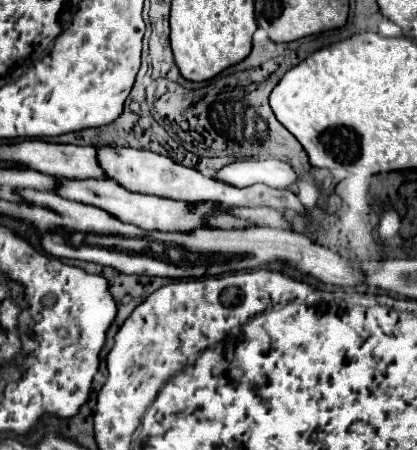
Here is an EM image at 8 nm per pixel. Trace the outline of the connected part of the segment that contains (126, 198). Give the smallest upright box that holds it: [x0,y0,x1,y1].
[53,178,215,232]

